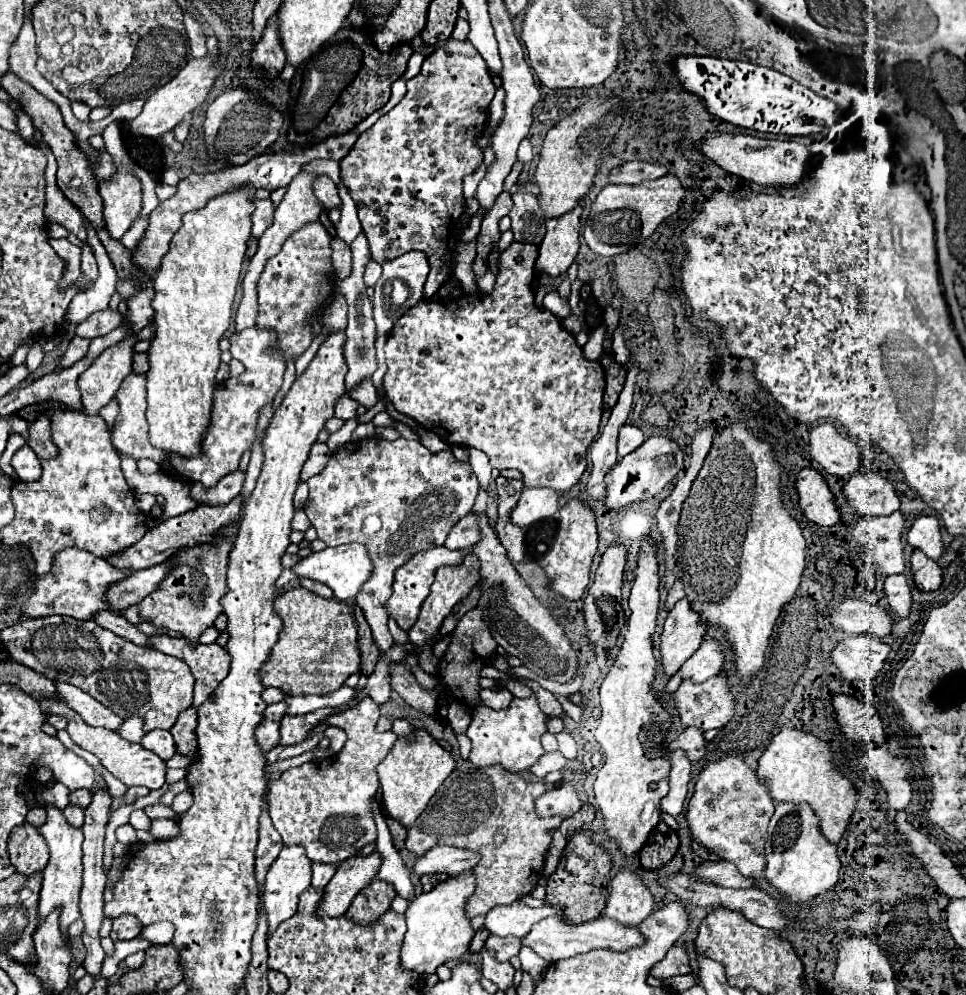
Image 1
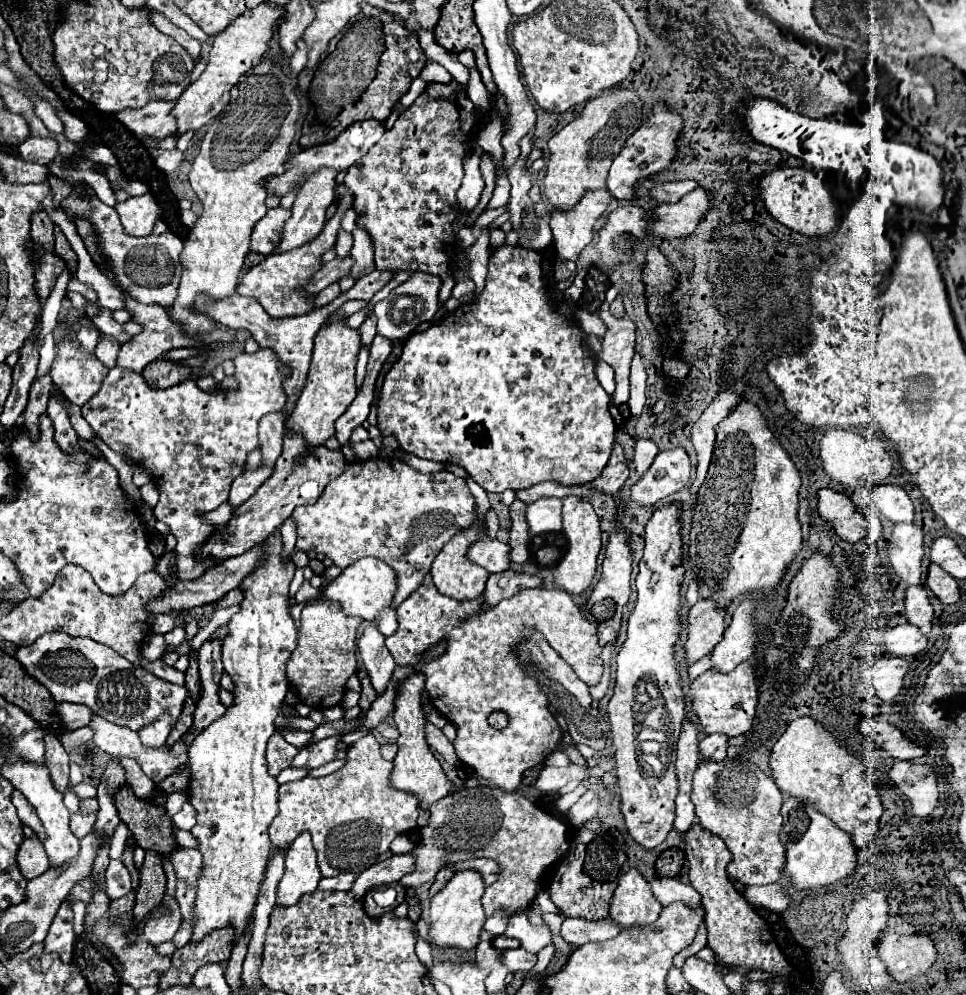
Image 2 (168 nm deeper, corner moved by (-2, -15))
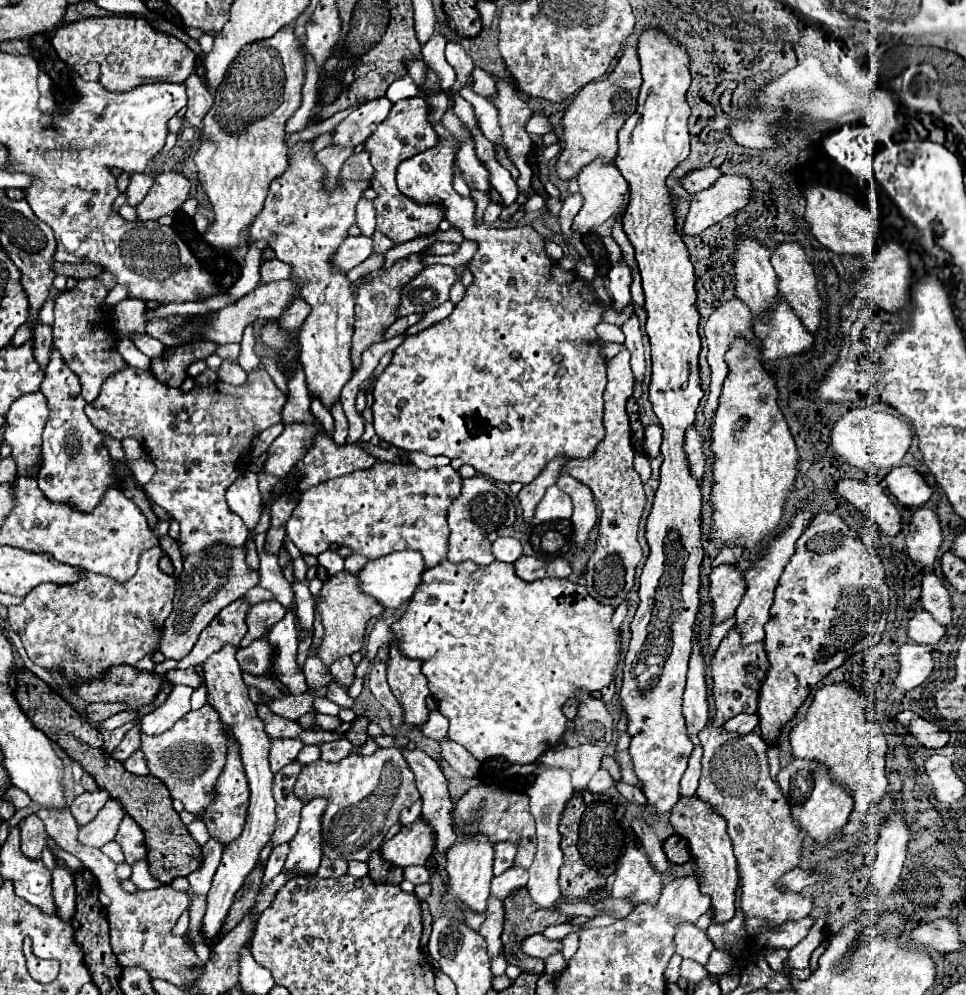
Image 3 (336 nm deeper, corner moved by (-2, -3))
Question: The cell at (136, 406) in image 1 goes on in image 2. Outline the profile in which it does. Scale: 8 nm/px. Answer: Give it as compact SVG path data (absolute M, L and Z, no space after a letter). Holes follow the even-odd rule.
M271 349L235 355L237 391L205 393L193 379L169 389L153 389L139 373L113 367L101 389L83 405L83 417L93 431L119 455L147 469L159 489L159 501L153 513L167 523L177 539L177 577L197 579L215 561L195 561L195 549L215 529L199 519L199 513L211 511L227 501L235 477L245 471L247 455L257 449L257 423L263 415L285 407L287 393L283 383L289 367Z

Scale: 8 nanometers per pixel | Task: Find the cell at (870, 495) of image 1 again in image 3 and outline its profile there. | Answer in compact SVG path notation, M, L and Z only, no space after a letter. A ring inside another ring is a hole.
M909 465L895 467L885 479L891 495L895 495L905 507L919 507L929 501L933 489L925 477Z

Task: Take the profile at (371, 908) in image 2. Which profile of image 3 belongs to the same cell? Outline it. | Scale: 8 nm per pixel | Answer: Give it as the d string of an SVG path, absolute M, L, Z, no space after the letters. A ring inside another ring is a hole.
M373 851L369 863L369 877L381 883L395 883L399 885L403 881L403 869L391 865L381 857L381 851Z

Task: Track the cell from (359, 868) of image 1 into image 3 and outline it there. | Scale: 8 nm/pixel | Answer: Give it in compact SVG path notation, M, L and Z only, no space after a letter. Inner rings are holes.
M419 817L411 825L403 825L401 831L383 843L381 853L397 867L425 865L435 849L435 831Z

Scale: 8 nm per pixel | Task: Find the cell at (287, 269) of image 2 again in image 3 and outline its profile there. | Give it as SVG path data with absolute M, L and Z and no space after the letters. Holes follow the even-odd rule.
M359 151L355 153L351 159L347 159L347 163L341 169L341 177L343 179L371 179L373 175L373 167L369 163L369 153L367 151Z

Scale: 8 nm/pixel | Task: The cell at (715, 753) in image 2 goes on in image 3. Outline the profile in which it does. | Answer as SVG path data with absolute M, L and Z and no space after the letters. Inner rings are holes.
M739 713L733 719L725 721L727 731L739 731L739 733L751 733L759 725L759 715L757 713Z

